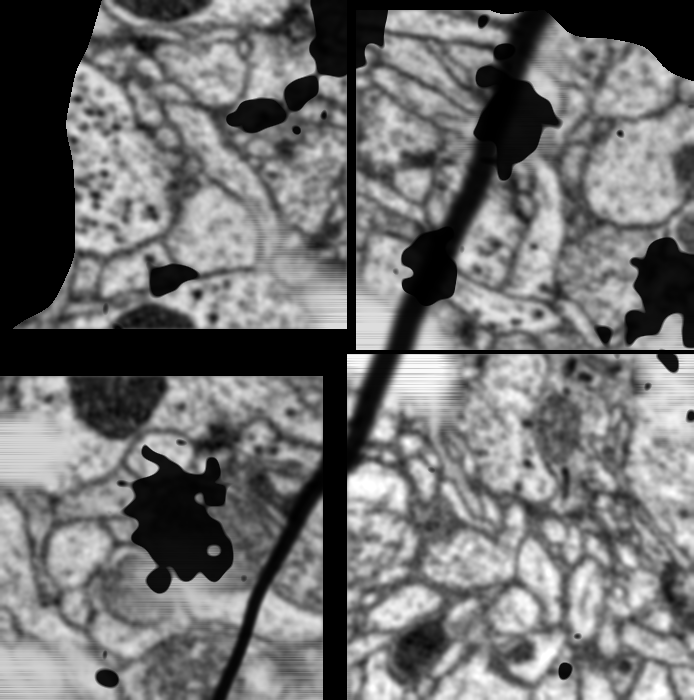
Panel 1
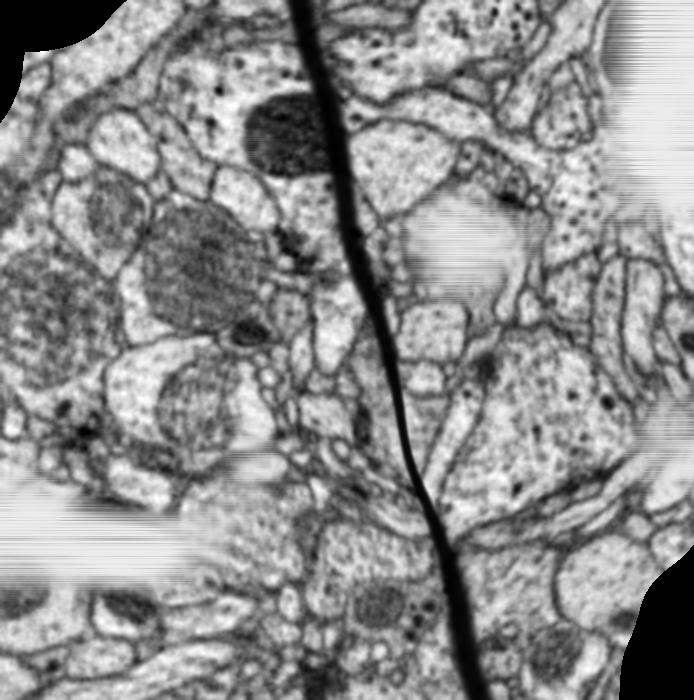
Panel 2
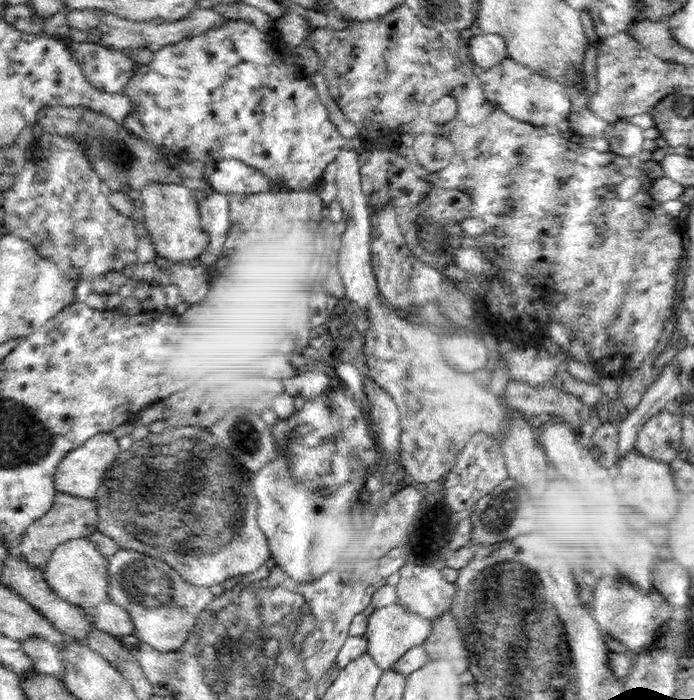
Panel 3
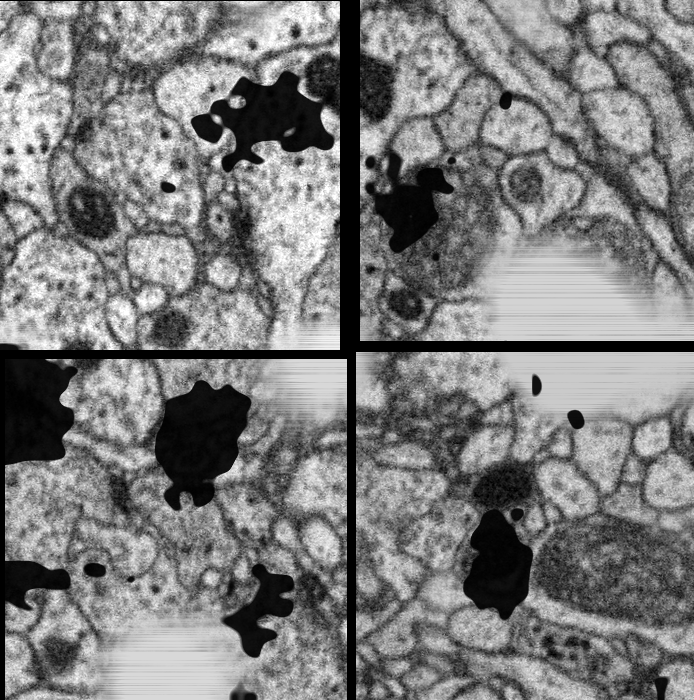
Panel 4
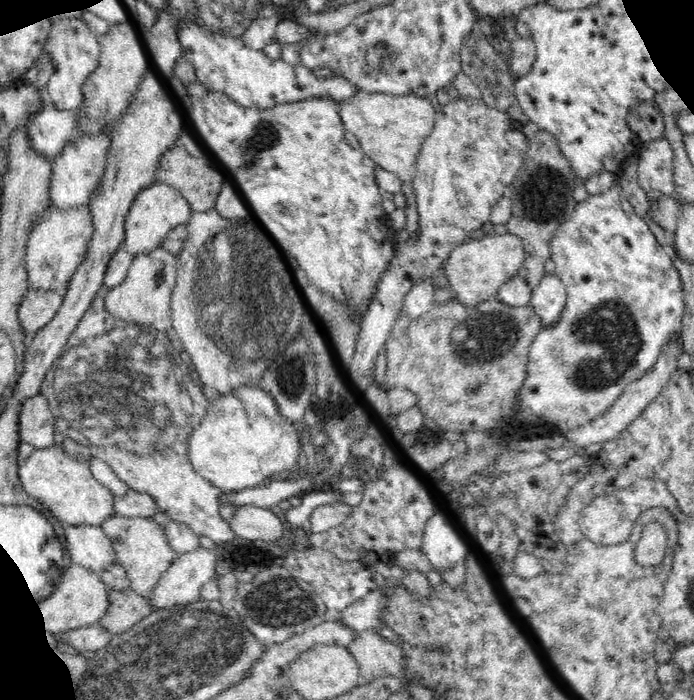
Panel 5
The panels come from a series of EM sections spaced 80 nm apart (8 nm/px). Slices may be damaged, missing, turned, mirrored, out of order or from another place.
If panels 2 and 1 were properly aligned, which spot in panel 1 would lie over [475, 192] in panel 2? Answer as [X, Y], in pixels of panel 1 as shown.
[267, 174]

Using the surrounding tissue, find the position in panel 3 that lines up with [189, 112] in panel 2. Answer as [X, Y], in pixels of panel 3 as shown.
[20, 520]

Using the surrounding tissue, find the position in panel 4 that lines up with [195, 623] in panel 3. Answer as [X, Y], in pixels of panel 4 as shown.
[556, 222]

